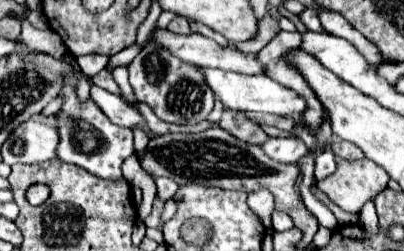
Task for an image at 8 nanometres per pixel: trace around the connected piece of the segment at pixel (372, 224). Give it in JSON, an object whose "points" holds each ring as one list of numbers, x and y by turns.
{"points":[[368,201,368,203,364,205,358,221,360,221,360,225,364,227,364,231,370,233,370,235,376,235,376,233,380,231,380,229,378,229,378,215,376,215,376,209,374,209,374,203,372,203,372,201]]}

